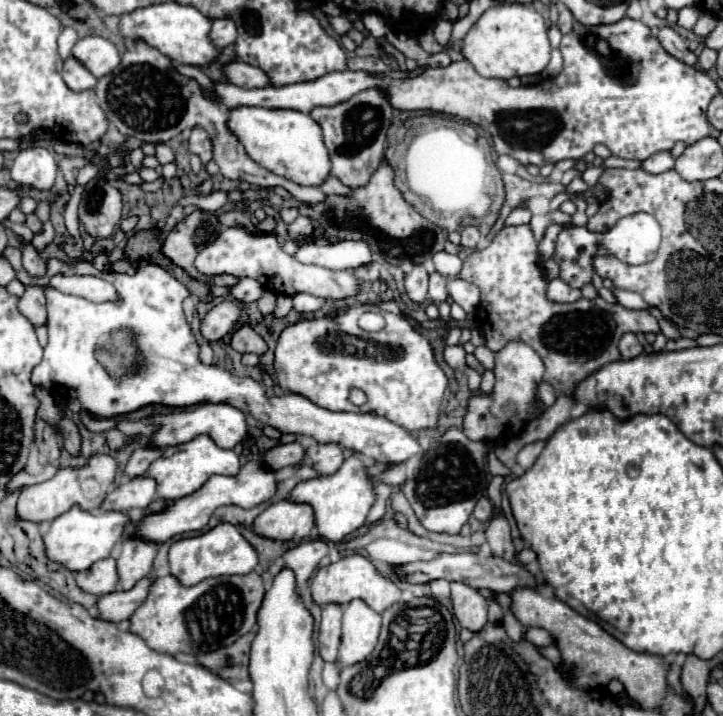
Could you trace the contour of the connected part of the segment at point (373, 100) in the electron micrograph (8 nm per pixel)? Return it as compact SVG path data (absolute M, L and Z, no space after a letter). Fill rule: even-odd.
M368 89L334 107L316 107L310 115L322 127L324 143L332 157L332 175L348 187L364 187L384 161L386 131L392 123L392 107L388 105L386 93L380 89Z

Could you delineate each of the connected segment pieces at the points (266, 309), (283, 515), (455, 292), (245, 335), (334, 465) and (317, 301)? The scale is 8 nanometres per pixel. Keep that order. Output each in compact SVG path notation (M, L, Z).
M264 291L264 295L258 299L258 307L260 307L260 313L262 313L264 317L268 317L268 315L274 313L274 309L276 309L276 299L278 299L278 295L272 293L272 291Z
M282 499L272 503L254 521L254 531L262 537L280 541L300 541L314 529L314 509L308 503Z
M454 277L448 281L448 295L452 297L452 301L456 301L466 313L472 313L478 303L480 303L480 291L476 285L460 279L460 277Z
M244 325L242 329L238 329L234 335L232 335L232 343L230 343L238 353L256 353L256 355L264 355L268 351L268 345L264 341L264 337L250 327L250 325Z
M312 443L308 447L308 461L318 475L332 475L344 463L344 453L336 443Z
M298 293L298 295L294 297L294 309L296 309L298 313L304 313L304 315L318 311L320 307L324 307L324 303L326 303L326 299L314 297L314 295L308 295L308 293Z

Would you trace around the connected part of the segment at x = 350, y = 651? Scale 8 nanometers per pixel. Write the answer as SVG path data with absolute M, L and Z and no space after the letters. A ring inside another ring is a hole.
M362 599L346 603L342 615L342 643L338 649L338 661L342 665L364 661L376 647L380 623L382 615L370 609Z

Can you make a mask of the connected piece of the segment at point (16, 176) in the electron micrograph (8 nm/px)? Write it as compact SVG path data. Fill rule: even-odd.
M44 147L22 149L12 163L12 179L18 185L32 185L34 189L50 189L56 179L56 159Z

